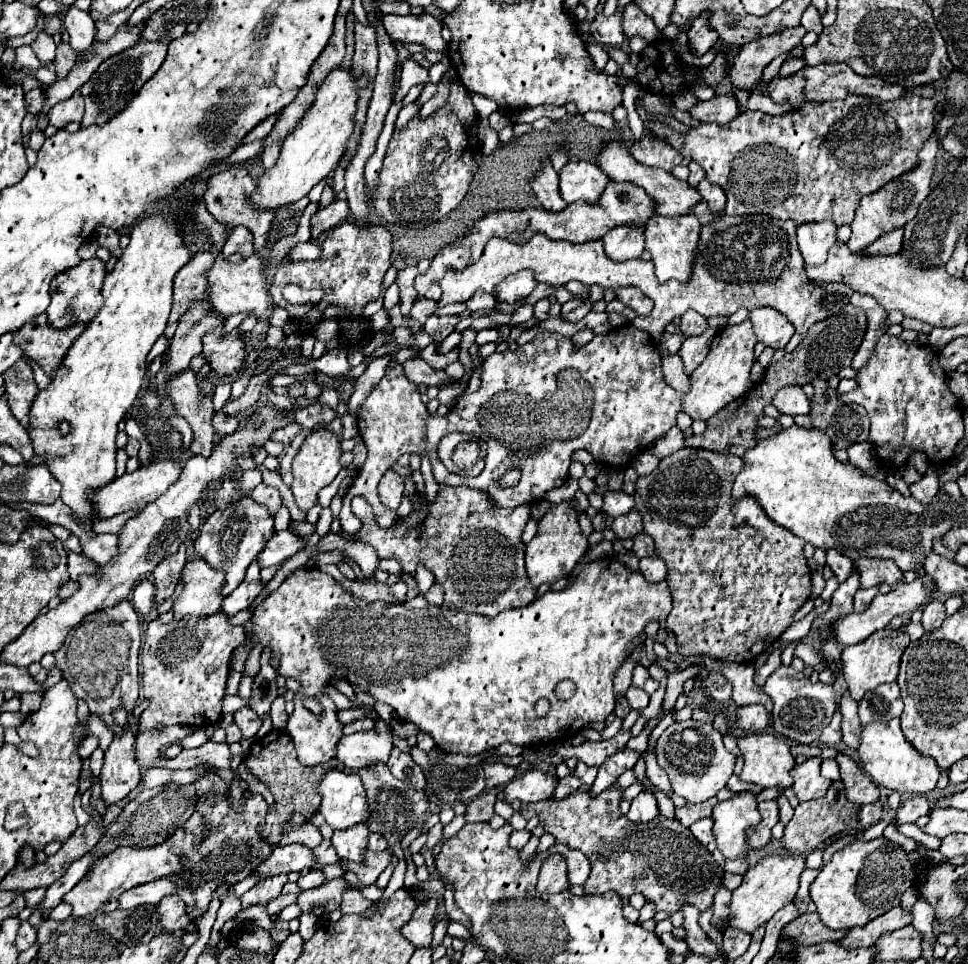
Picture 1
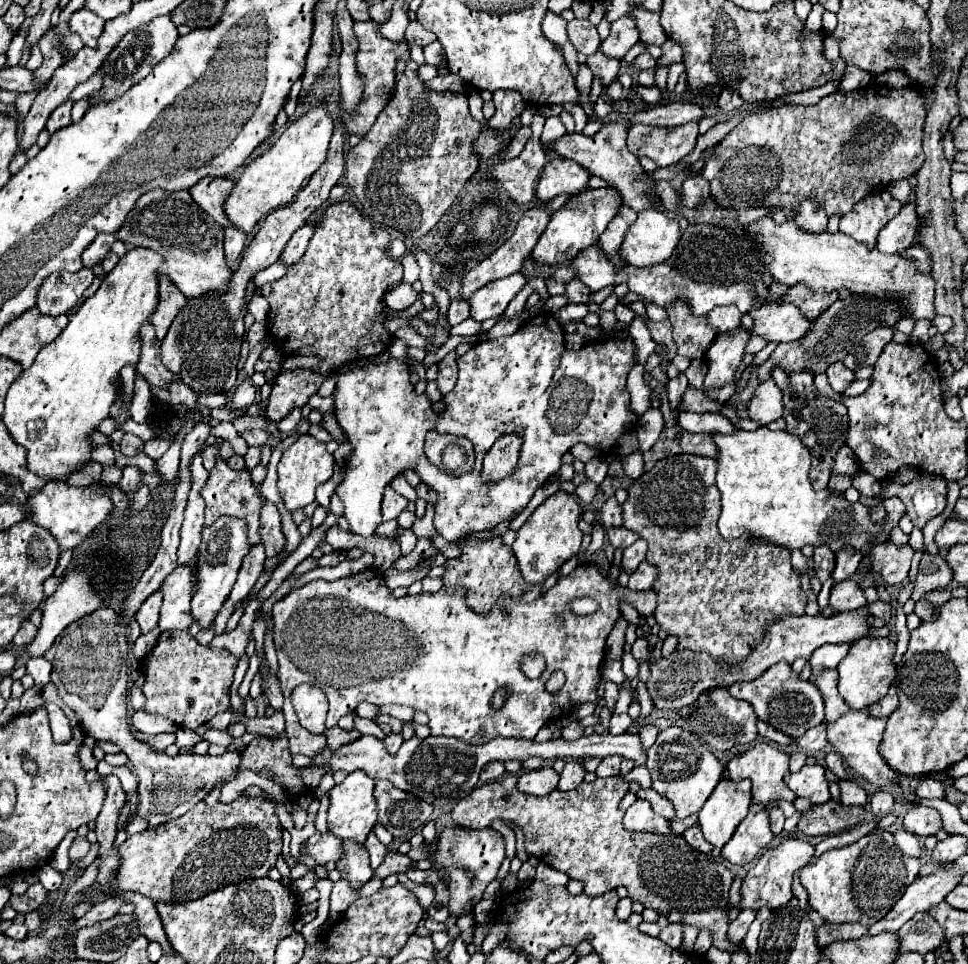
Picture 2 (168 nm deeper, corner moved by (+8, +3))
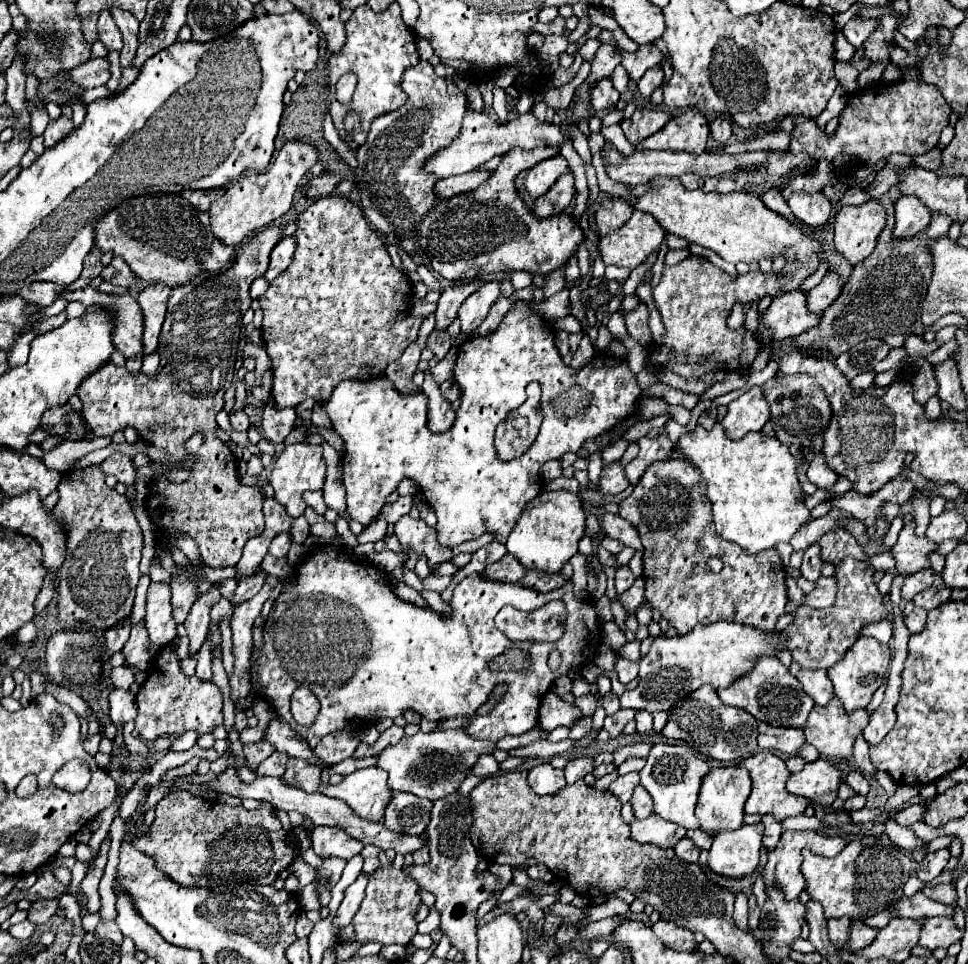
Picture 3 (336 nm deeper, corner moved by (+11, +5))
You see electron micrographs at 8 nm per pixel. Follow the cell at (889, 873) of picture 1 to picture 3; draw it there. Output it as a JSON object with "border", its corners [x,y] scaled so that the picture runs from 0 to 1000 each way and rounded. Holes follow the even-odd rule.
{"border":[[[892,868],[873,877],[865,889],[848,889],[834,885],[827,904],[834,912],[834,926],[850,939],[852,951],[879,951],[896,953],[918,943],[933,930],[933,918],[943,901],[943,891],[937,881],[923,877],[916,868]]]}

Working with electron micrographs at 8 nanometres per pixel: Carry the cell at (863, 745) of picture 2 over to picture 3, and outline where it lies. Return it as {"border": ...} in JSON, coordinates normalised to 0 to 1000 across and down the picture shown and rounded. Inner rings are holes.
{"border":[[[861,723],[856,731],[842,731],[840,740],[836,740],[836,748],[830,756],[832,767],[840,773],[850,785],[873,787],[881,783],[883,765],[898,750],[898,740],[894,735],[885,735],[875,740]]]}

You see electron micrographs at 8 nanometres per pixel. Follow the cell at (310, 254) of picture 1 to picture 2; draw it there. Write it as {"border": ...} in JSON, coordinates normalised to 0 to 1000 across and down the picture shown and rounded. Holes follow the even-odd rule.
{"border":[[[287,269],[287,271],[281,273],[279,277],[275,277],[273,281],[267,281],[267,283],[264,283],[264,287],[262,287],[264,298],[271,298],[271,296],[281,294],[281,291],[287,291],[289,287],[295,285],[295,279],[298,279],[298,275],[295,275],[295,273],[289,273],[289,269]]]}

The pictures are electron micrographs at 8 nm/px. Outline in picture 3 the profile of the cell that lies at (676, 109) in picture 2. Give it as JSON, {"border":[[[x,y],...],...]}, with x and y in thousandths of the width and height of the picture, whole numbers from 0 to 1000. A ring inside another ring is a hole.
{"border":[[[658,113],[650,123],[642,128],[642,134],[646,136],[646,142],[652,150],[658,150],[658,146],[664,146],[664,142],[670,142],[685,134],[693,119],[679,113]]]}

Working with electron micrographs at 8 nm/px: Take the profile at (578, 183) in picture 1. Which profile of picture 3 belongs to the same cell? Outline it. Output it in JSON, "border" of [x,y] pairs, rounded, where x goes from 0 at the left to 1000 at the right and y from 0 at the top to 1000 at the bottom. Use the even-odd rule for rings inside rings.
{"border":[[[575,161],[575,163],[569,163],[569,165],[563,165],[559,169],[555,169],[553,173],[549,173],[544,177],[544,184],[542,184],[542,196],[546,198],[546,202],[551,206],[559,204],[565,200],[565,196],[582,182],[588,177],[588,171],[586,171],[586,165],[582,161]]]}

